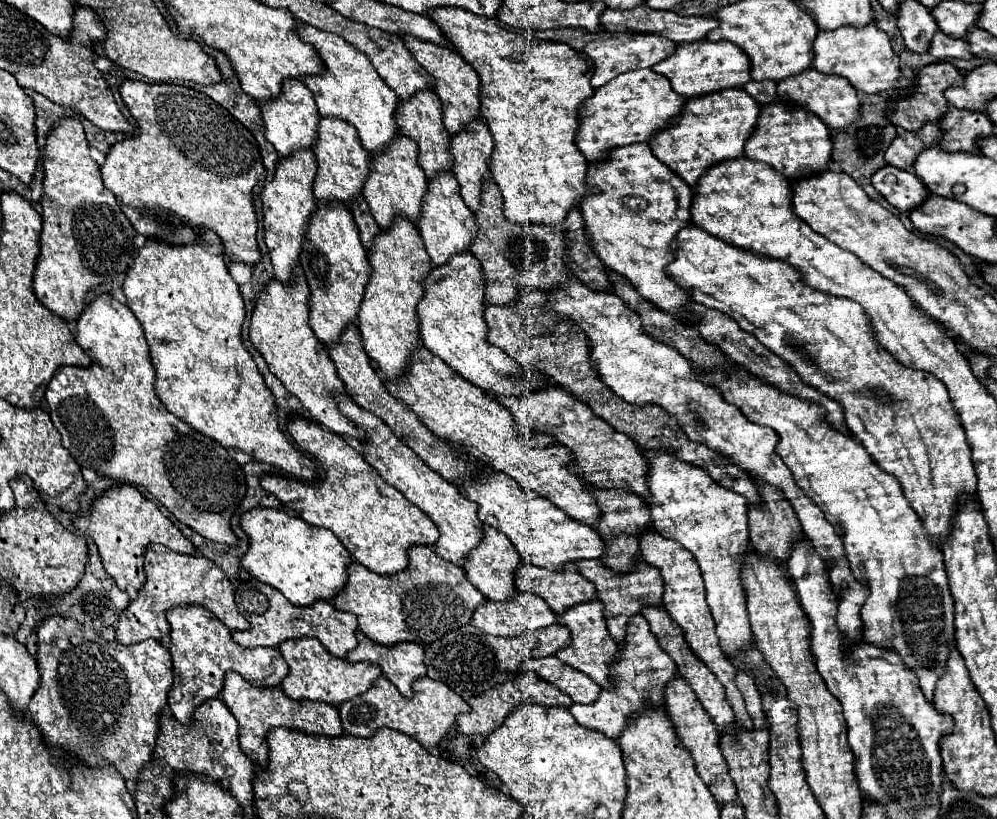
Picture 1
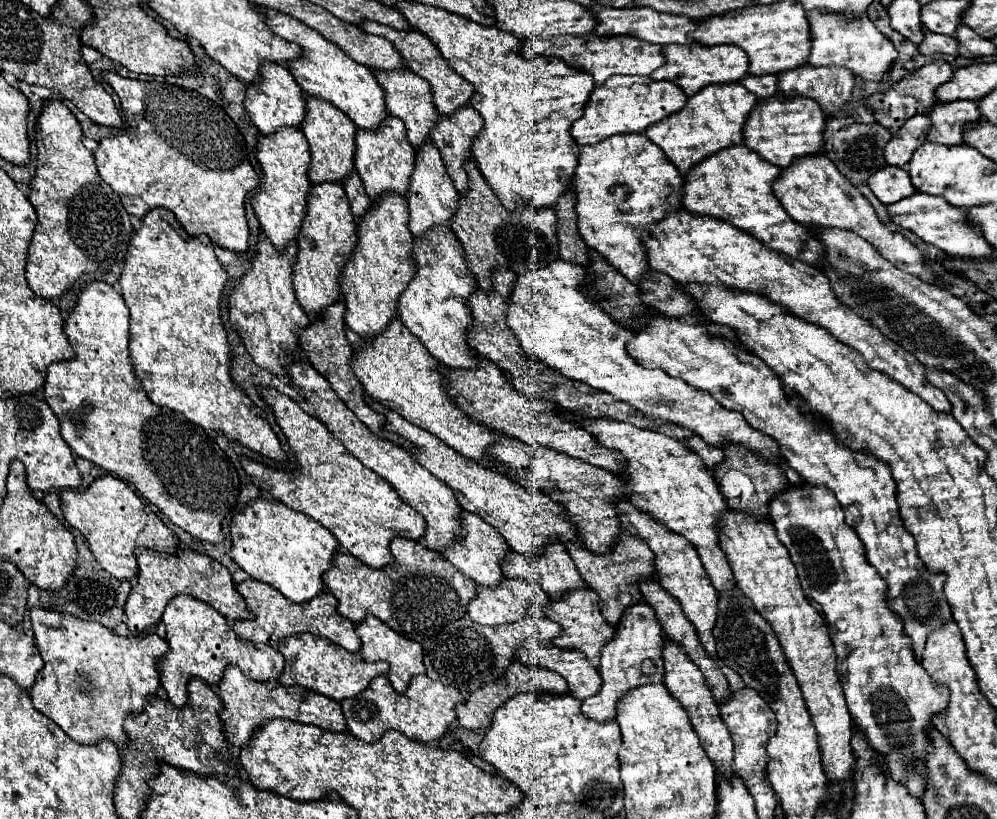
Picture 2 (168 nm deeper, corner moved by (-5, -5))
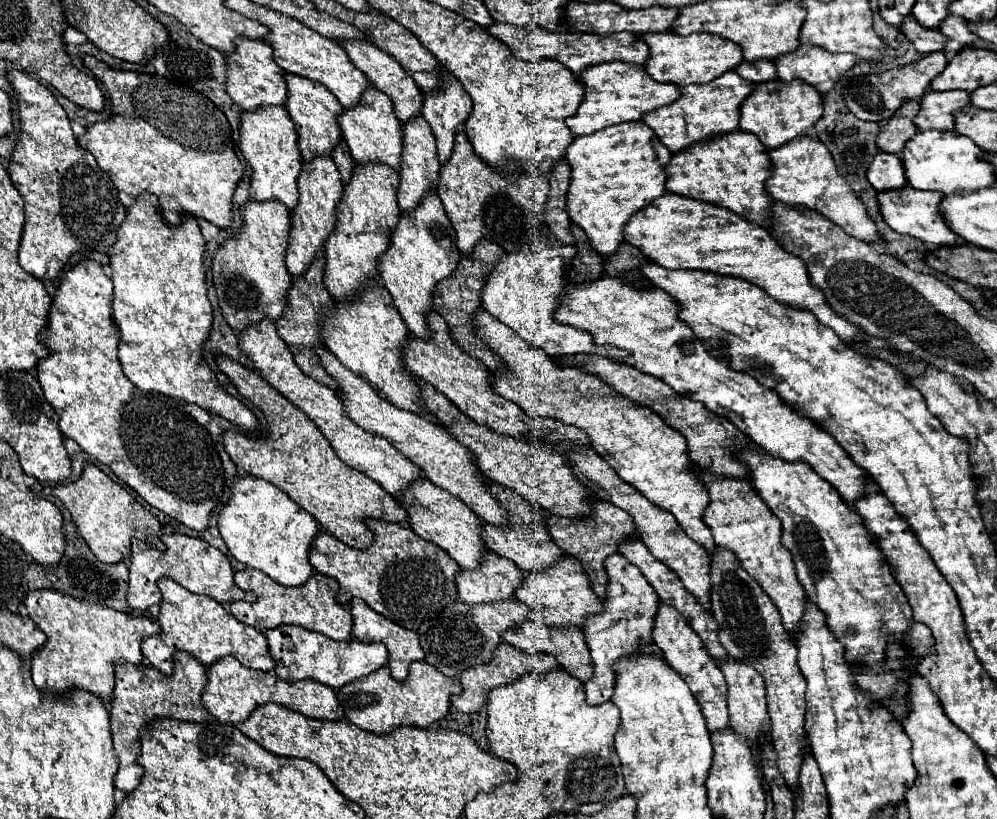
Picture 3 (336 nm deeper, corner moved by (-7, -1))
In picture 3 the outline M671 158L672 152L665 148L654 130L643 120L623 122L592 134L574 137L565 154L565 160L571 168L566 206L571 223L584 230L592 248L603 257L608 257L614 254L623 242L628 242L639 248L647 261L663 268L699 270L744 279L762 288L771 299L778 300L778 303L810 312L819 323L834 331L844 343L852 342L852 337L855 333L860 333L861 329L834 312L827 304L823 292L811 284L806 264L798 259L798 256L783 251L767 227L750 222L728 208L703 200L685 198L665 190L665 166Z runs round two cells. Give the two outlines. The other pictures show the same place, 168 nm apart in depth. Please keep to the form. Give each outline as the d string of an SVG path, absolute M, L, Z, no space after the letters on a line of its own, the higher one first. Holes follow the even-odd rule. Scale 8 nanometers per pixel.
M643 120L623 122L592 134L574 137L568 146L565 160L571 168L571 178L566 195L566 206L571 223L580 226L591 246L603 257L608 257L621 246L624 240L623 229L626 219L636 214L665 193L666 172L665 166L669 164L672 152L665 148L654 130L647 126Z
M665 190L662 196L626 219L623 236L625 242L641 250L647 261L663 268L712 272L755 284L778 303L810 312L844 343L852 342L855 333L861 332L860 328L834 312L823 292L811 284L806 264L798 256L783 251L767 227L750 222L728 208Z

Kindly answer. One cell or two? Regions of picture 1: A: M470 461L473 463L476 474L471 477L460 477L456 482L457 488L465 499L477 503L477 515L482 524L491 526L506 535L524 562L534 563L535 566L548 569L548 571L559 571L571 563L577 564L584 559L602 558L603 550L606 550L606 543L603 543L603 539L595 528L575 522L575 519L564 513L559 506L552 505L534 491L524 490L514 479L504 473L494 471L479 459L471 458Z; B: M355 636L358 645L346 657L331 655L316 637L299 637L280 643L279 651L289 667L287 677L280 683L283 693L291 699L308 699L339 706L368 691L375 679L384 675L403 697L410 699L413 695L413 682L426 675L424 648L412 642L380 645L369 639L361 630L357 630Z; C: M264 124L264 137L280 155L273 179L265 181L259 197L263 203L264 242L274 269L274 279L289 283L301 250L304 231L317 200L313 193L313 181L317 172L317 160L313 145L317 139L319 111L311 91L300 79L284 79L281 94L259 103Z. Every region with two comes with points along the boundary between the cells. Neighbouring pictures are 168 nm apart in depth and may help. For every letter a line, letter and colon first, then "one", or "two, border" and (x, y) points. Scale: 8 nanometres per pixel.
A: one
B: two, border (345, 657), (351, 662), (358, 660), (374, 662), (381, 669), (382, 674)
C: two, border (311, 149), (299, 147), (287, 155), (280, 156)

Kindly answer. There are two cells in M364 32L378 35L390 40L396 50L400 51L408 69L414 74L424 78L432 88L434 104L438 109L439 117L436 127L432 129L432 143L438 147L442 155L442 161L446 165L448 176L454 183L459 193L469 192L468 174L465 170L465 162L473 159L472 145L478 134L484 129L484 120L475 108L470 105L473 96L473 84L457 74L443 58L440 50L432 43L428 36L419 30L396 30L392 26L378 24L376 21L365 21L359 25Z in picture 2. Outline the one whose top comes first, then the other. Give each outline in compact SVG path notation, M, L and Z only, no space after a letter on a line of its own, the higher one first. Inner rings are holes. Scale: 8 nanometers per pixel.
M365 21L359 25L364 32L368 34L378 35L390 40L396 50L400 51L404 62L408 65L408 69L414 74L424 78L432 88L434 96L434 104L441 116L453 116L456 110L470 105L470 99L473 96L473 84L457 74L449 65L448 61L443 58L440 50L432 43L428 36L422 34L419 30L396 30L392 26L378 24L376 21Z
M471 105L459 108L459 110L454 112L453 116L439 115L436 127L432 129L432 143L438 147L442 155L442 161L444 161L446 165L448 176L450 176L450 179L459 193L469 192L469 181L468 174L465 170L465 162L473 159L472 145L476 136L478 136L483 129L484 120L481 114L479 114L475 108L472 108Z

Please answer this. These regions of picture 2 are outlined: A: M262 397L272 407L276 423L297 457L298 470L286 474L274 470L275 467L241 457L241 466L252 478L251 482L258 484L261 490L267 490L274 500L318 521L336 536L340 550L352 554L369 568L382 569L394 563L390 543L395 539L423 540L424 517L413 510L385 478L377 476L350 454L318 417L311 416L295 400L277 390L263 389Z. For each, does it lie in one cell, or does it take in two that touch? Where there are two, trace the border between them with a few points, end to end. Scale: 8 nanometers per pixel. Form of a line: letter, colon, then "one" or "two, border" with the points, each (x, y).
A: one

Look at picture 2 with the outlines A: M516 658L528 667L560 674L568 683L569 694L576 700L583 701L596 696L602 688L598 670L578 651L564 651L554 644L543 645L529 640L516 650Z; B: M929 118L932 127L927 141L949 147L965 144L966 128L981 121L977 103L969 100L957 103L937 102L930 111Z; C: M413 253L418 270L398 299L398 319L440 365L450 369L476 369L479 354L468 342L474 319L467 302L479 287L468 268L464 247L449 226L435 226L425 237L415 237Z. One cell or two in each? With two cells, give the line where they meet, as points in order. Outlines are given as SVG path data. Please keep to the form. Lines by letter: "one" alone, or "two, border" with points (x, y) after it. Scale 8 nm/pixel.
A: one
B: one
C: one

